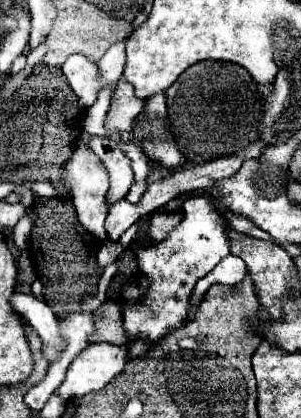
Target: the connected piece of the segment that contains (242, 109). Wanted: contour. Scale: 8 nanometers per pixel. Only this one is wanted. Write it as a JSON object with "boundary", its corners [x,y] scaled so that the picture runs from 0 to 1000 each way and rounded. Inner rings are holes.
{"boundary":[[[674,144],[661,153],[641,153],[568,201],[568,211],[548,215],[555,230],[555,273],[568,292],[568,316],[588,335],[588,349],[621,388],[635,392],[681,392],[694,383],[767,373],[794,364],[801,354],[847,340],[874,306],[874,239],[854,220],[854,196],[841,196],[834,177],[774,148],[734,148],[734,144]]]}

